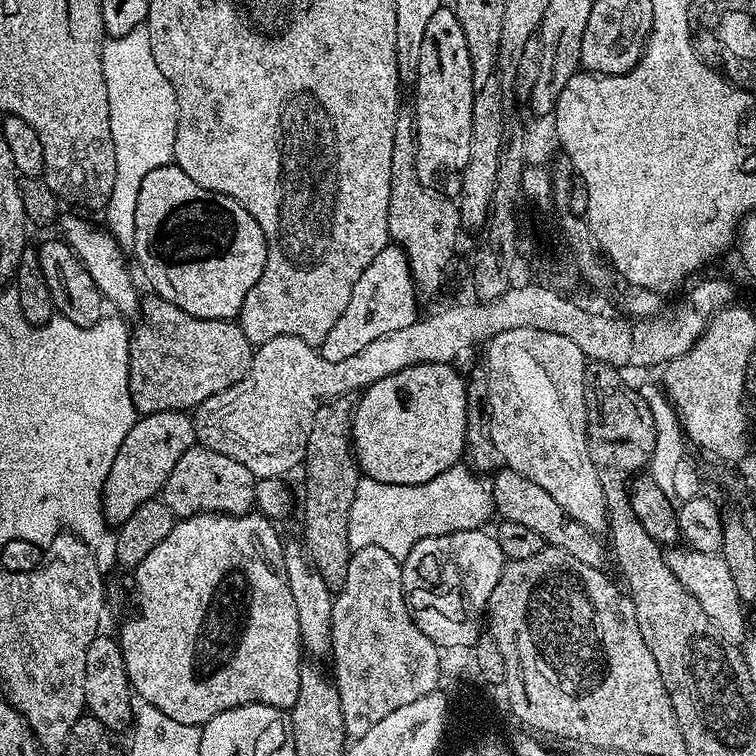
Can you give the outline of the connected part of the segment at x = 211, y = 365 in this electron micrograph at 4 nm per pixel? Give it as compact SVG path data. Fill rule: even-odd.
M155 294L145 295L141 299L138 305L139 316L140 325L137 328L133 327L131 329L128 341L128 389L130 390L130 398L132 399L133 406L136 407L137 413L149 416L150 414L158 414L159 412L194 410L199 404L206 402L206 398L230 390L230 386L237 384L248 373L249 368L252 367L254 345L246 338L246 334L240 328L239 323L232 320L207 320L206 318L198 318L194 314L186 314L186 310L178 310L178 306L166 302Z

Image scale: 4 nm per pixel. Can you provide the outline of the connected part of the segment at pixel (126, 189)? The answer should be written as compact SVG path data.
M140 30L135 34L115 41L120 52L105 50L102 54L102 70L106 78L106 94L110 98L110 134L114 138L114 154L116 155L116 177L114 190L108 199L106 215L108 215L107 231L120 243L121 249L132 248L134 242L134 210L138 200L138 190L142 186L142 178L150 174L150 170L158 170L158 166L173 163L174 138L176 137L176 95L168 84L167 78L158 70L158 62L154 62L154 54L150 50L150 38L147 31Z

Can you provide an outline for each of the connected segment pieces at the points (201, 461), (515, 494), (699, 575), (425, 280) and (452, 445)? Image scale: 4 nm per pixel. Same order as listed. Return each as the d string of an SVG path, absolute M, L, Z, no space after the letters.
M194 446L174 462L170 478L166 478L162 499L173 517L198 516L202 512L215 512L226 516L243 516L253 511L257 477L242 462L209 448Z
M509 468L499 469L494 476L495 478L492 478L493 509L501 519L529 527L530 530L534 530L534 534L538 534L538 538L544 540L547 547L571 554L573 558L578 558L578 562L586 562L586 566L600 568L603 565L604 552L596 541L599 539L580 523L567 519L561 506L546 490Z
M680 546L669 547L666 555L670 570L674 570L674 578L678 578L678 582L682 582L682 586L686 586L694 598L698 598L698 606L702 606L702 610L706 610L706 618L718 626L718 634L722 634L726 642L743 645L746 639L746 605L739 600L733 576L722 556L693 552Z
M401 107L394 126L394 151L390 162L390 214L388 215L388 235L395 247L402 248L408 256L412 279L421 293L432 296L444 284L448 267L456 256L456 239L462 233L460 210L455 199L422 186L416 169L416 114L411 107Z
M452 364L410 366L359 393L352 414L352 450L367 479L387 484L421 484L461 463L467 386L465 377L454 369Z

